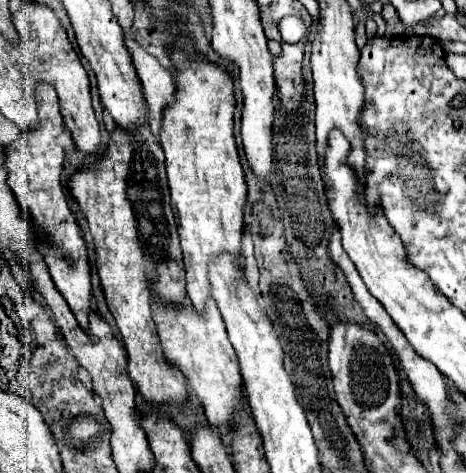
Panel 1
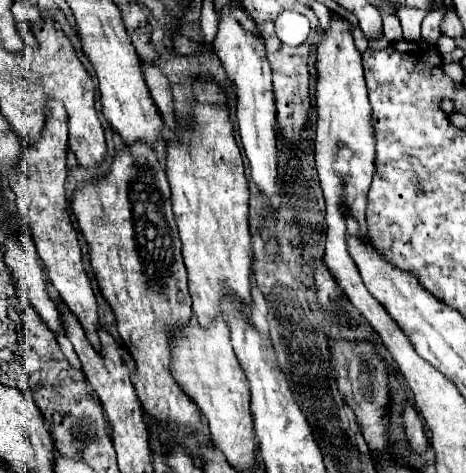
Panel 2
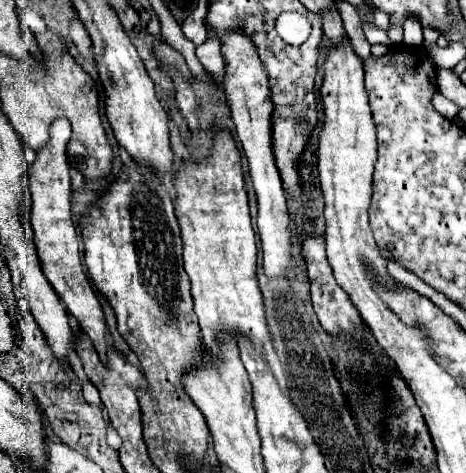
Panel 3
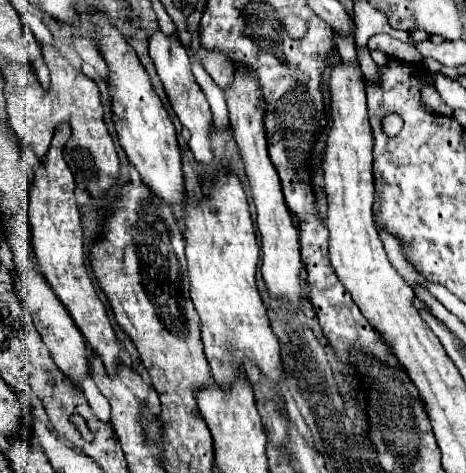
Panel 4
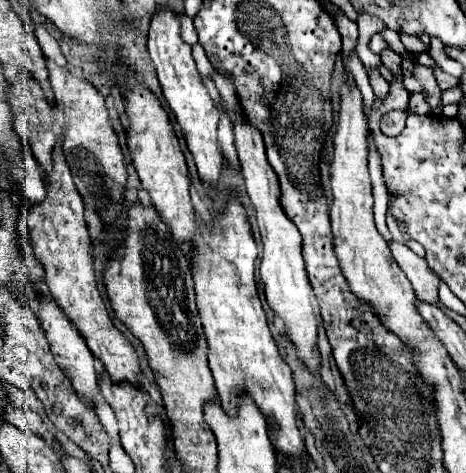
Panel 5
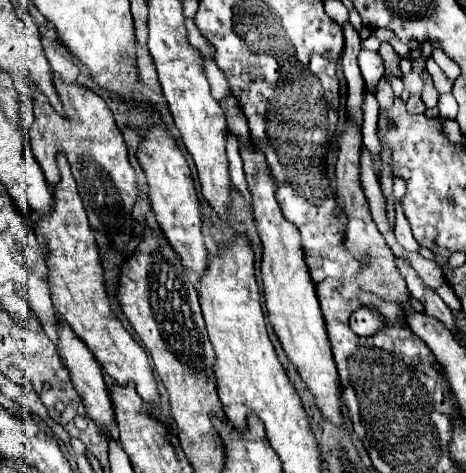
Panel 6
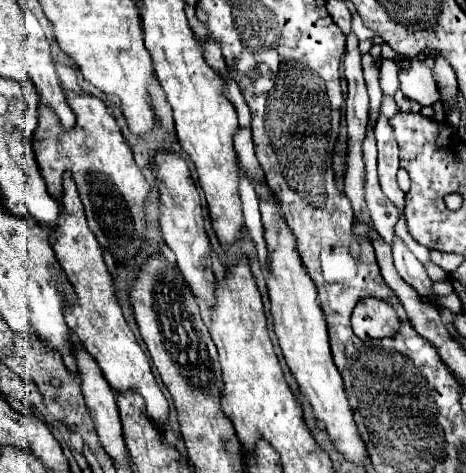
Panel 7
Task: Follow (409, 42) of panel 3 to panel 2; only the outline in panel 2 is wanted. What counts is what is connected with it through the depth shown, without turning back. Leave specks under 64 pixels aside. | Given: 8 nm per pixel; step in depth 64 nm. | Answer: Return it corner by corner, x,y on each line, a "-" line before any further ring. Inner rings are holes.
400,8
400,22
404,40
420,40
421,24
426,16
426,10
416,10
416,8

